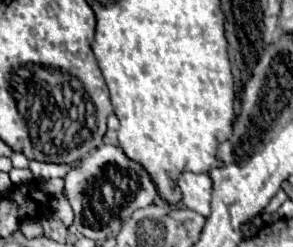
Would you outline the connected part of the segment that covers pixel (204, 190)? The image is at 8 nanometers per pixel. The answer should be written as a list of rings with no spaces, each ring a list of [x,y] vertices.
[[[184,172],[178,180],[182,196],[184,196],[184,206],[190,210],[210,216],[210,200],[212,200],[212,180],[208,174],[194,174],[194,172]]]

